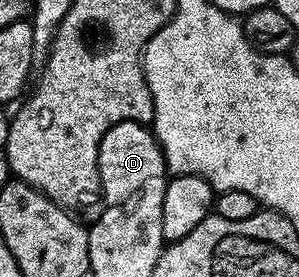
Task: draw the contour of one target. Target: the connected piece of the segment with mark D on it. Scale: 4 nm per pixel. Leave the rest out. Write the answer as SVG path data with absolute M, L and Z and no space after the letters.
M122 121L111 125L101 139L99 148L99 188L101 197L108 206L119 205L119 213L127 209L139 209L143 192L148 191L151 181L167 185L169 174L163 148L154 132L142 121Z

